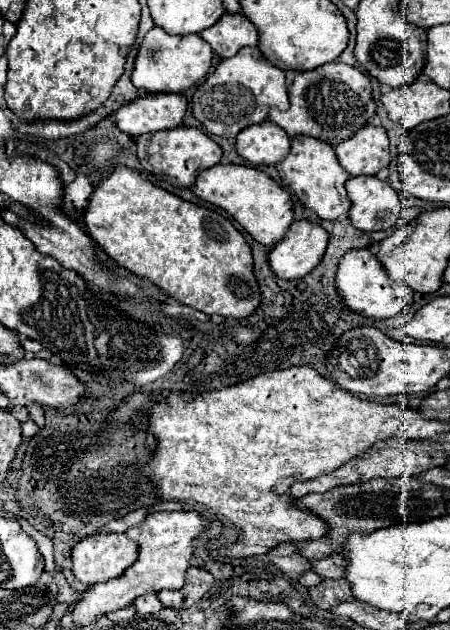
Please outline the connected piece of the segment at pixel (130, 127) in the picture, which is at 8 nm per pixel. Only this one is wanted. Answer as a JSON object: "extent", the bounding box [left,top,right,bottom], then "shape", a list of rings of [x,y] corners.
{"extent":[115,94,187,138],"shape":[[[139,94],[137,100],[121,106],[115,116],[119,130],[137,138],[145,132],[179,126],[185,110],[187,100],[183,94]]]}

